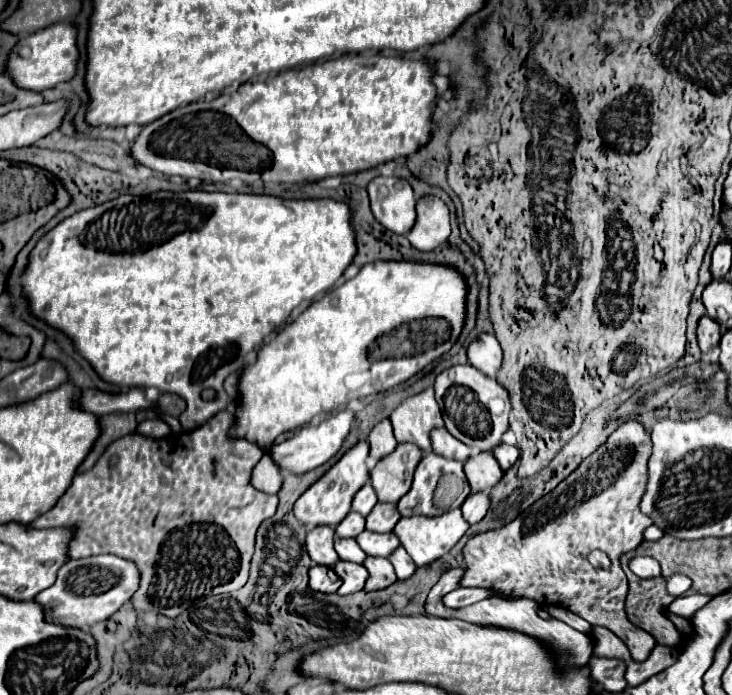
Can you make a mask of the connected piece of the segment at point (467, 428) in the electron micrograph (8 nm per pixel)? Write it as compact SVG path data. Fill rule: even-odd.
M454 365L436 377L434 389L436 399L440 399L444 407L442 417L450 435L476 451L492 451L496 445L500 445L502 435L508 429L510 399L508 391L498 381L486 377L472 365Z

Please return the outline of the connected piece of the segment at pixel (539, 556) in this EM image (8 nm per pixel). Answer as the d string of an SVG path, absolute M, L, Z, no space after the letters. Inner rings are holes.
M634 419L624 421L608 437L608 441L600 445L590 457L586 457L584 463L572 475L568 475L568 479L564 479L552 493L538 499L512 523L500 529L480 533L466 543L466 571L460 579L460 587L484 587L506 597L528 597L538 601L540 605L566 607L586 619L592 627L598 625L610 629L628 645L630 657L634 661L646 661L654 647L654 639L650 633L634 627L624 613L628 579L620 567L620 555L636 549L644 539L644 529L652 525L652 519L646 517L638 507L646 489L646 463L650 457L650 449L652 445L646 429ZM594 549L602 549L604 553L608 553L612 561L608 571L596 569L588 563L588 553Z

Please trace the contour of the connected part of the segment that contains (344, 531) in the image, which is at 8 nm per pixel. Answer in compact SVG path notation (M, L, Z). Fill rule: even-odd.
M350 511L348 517L344 517L340 525L336 525L338 537L358 537L362 531L364 531L364 517L354 511Z

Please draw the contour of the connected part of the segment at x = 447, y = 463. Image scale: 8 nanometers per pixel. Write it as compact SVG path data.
M436 453L424 455L416 467L414 483L412 483L410 491L398 501L400 515L402 517L412 517L412 515L434 517L434 515L440 515L440 509L434 507L432 497L434 497L434 489L436 489L440 477L446 473L454 473L454 475L466 479L462 473L462 463L452 461L452 459L444 459Z

